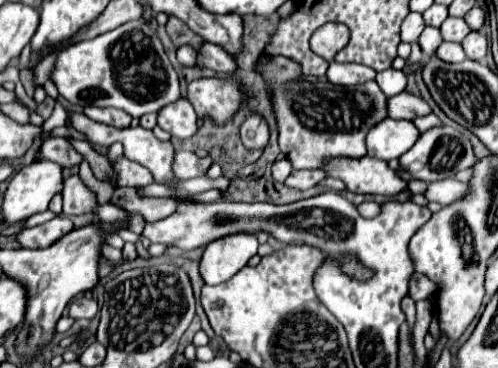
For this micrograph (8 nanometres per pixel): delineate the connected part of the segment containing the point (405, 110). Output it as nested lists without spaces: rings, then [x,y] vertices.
[[[402,91],[394,97],[388,97],[388,117],[392,119],[414,119],[426,113],[430,113],[430,107],[412,93]]]

